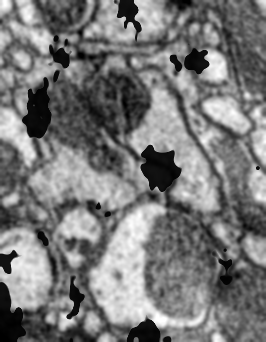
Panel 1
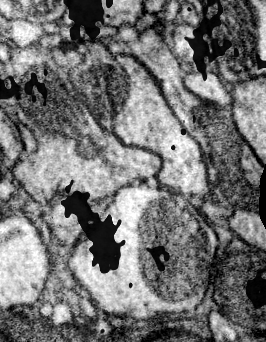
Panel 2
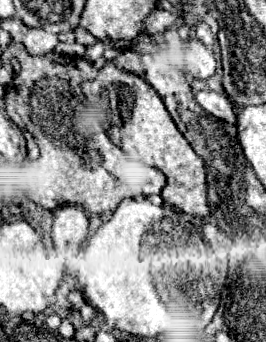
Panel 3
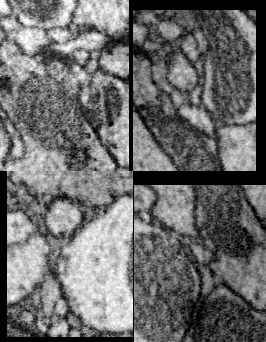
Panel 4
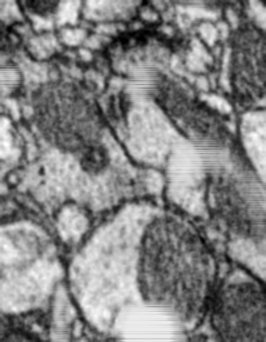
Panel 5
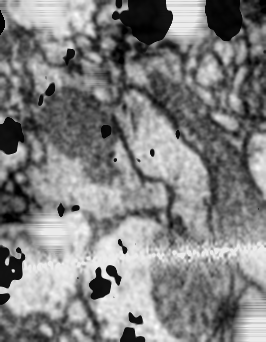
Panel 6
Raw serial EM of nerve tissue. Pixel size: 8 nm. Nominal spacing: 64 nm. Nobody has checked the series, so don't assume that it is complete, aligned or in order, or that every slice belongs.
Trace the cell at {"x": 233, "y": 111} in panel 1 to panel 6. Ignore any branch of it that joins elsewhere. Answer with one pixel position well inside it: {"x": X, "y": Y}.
{"x": 229, "y": 122}

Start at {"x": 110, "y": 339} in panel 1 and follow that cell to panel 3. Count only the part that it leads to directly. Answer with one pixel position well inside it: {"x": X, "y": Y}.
{"x": 105, "y": 341}

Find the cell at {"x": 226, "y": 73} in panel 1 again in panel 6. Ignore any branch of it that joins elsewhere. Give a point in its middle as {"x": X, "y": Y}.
{"x": 210, "y": 75}

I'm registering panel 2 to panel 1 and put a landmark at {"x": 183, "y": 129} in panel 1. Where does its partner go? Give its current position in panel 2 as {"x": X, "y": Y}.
{"x": 168, "y": 111}

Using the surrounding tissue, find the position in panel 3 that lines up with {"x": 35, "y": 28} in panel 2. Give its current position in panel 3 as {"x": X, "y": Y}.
{"x": 49, "y": 37}

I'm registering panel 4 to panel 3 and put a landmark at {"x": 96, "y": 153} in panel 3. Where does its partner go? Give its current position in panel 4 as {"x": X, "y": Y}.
{"x": 83, "y": 153}

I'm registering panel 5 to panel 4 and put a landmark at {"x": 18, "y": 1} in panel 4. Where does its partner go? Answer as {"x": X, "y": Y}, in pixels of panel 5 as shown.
{"x": 28, "y": 5}

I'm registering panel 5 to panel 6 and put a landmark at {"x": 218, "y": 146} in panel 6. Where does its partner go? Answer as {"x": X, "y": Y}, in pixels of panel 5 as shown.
{"x": 209, "y": 129}

